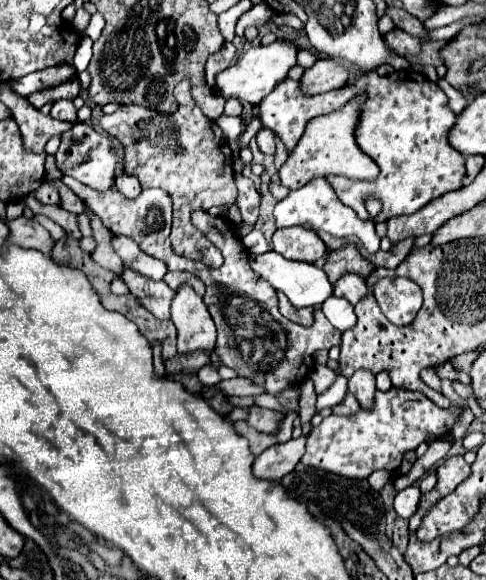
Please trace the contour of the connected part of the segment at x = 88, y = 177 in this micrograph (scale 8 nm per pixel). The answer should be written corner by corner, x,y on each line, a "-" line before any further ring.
76,123
72,129
62,133
62,143
56,153
56,165
64,175
70,175
96,191
106,191
114,183
116,155
112,151
112,141
108,139
108,135
100,135
98,131
94,131
90,125

